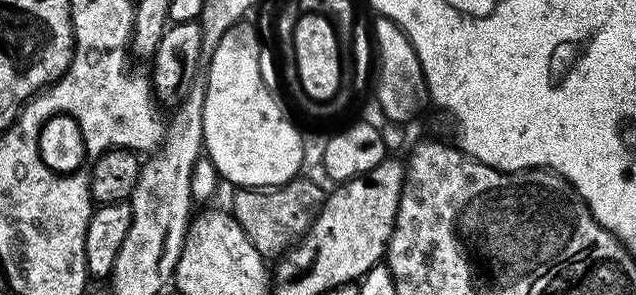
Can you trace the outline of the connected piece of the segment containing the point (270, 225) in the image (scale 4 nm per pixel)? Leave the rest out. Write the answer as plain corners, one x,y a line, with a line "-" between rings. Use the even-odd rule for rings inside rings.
298,177
282,183
280,187
242,187
232,193
231,214
235,221
239,221
243,233
247,233
251,245
255,245
255,249
263,256
280,257
298,242
316,221
325,203
327,191
309,179

